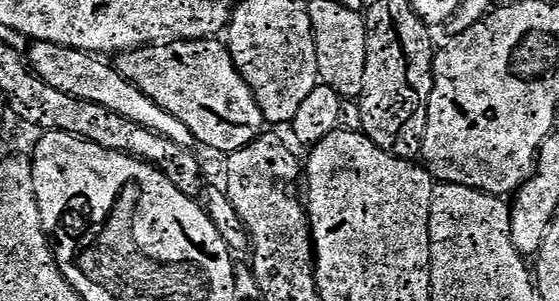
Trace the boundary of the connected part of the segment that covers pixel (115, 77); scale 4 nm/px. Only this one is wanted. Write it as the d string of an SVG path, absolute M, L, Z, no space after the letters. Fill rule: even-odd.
M35 41L28 49L28 64L34 70L35 75L44 79L50 87L56 87L56 91L64 91L64 95L72 95L76 99L84 99L88 103L96 103L100 107L108 107L108 111L116 111L124 119L136 123L142 129L150 129L166 137L172 143L187 147L195 144L195 137L176 117L155 103L140 87L128 83L119 75L109 60L93 53L85 53L79 49L69 49L63 45L53 45L47 41Z

